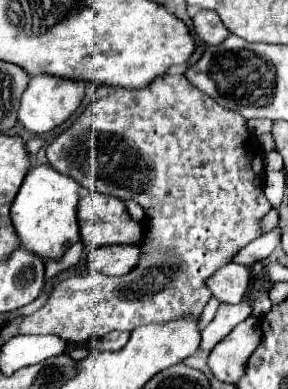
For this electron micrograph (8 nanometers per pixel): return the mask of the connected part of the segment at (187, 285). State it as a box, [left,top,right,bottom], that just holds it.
[20,74,272,344]

